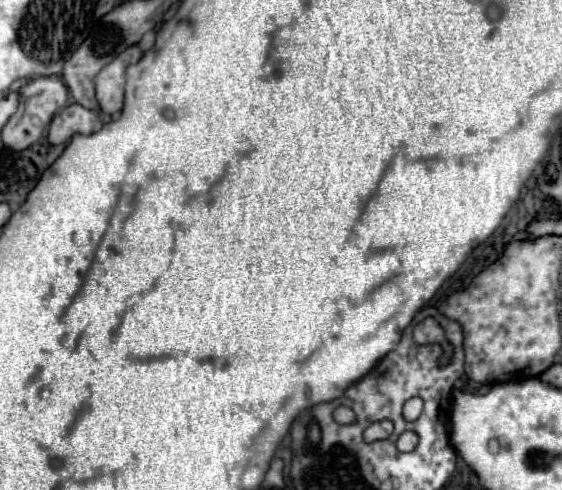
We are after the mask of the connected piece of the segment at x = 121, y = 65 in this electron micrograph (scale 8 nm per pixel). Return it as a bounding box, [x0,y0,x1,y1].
[95,46,143,114]

